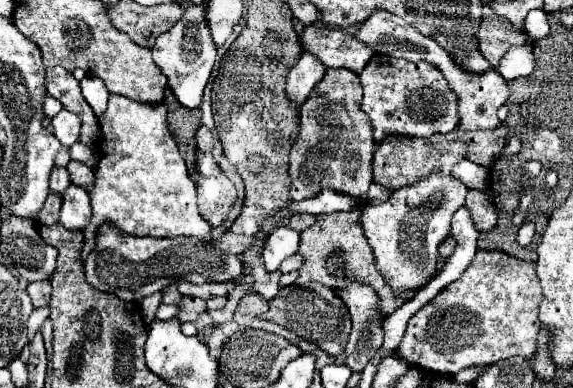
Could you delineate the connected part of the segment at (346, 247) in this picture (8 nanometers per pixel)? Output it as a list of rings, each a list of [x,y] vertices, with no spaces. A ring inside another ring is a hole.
[[[358,204],[358,206],[354,206],[350,212],[322,214],[322,216],[316,218],[314,226],[310,226],[308,230],[302,232],[302,242],[300,242],[298,252],[304,258],[304,266],[300,268],[300,278],[298,278],[296,284],[302,286],[302,284],[308,284],[308,282],[320,282],[320,284],[330,286],[334,290],[346,288],[346,284],[352,282],[352,280],[362,282],[362,284],[370,284],[376,290],[376,294],[380,296],[380,312],[384,316],[388,316],[408,300],[408,294],[404,294],[404,298],[396,298],[396,294],[392,294],[392,290],[388,290],[388,284],[384,282],[384,278],[380,278],[380,272],[376,270],[374,254],[368,246],[368,240],[364,238],[364,230],[360,230],[360,210],[364,210],[364,206],[362,204]],[[334,256],[342,258],[344,280],[338,280],[326,268],[326,262]]]

